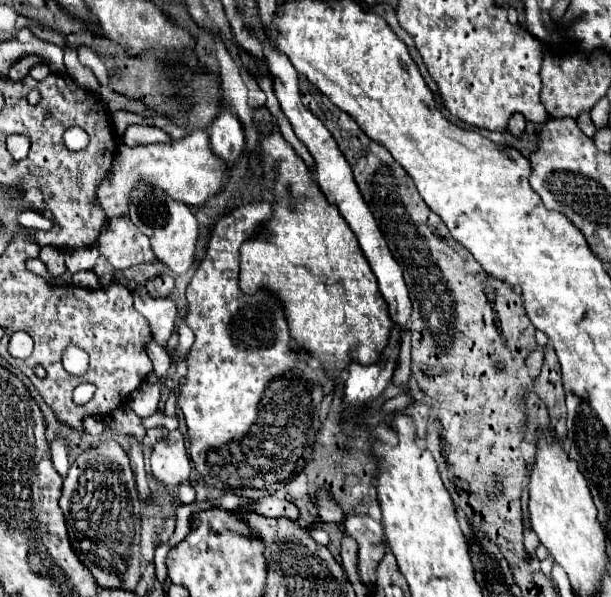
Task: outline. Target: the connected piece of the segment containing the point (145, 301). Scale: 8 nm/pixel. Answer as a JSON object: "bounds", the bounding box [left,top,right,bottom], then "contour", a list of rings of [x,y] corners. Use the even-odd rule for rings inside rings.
{"bounds":[134,287,176,345],"contour":[[[138,287],[134,293],[134,307],[136,311],[140,311],[150,327],[152,327],[152,335],[160,345],[166,345],[172,329],[174,329],[174,319],[176,319],[176,303],[166,297],[166,299],[152,299],[144,287]]]}

